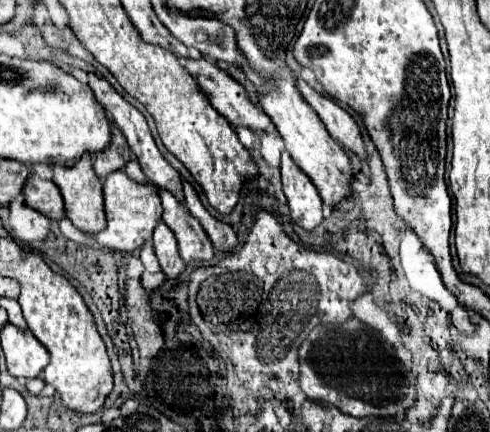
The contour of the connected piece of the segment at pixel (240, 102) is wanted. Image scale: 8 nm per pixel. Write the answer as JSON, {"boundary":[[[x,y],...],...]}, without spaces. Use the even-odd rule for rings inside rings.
{"boundary":[[[187,59],[187,61],[183,61],[183,65],[185,65],[185,69],[193,75],[193,79],[207,91],[211,105],[213,105],[223,117],[227,117],[233,127],[247,127],[247,129],[251,129],[251,131],[265,131],[265,133],[275,133],[275,135],[277,135],[273,121],[263,113],[263,109],[259,109],[257,105],[251,103],[251,99],[249,99],[245,87],[239,85],[229,73],[221,71],[211,59]]]}

